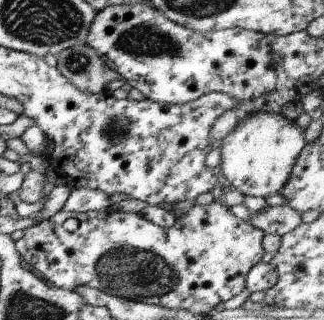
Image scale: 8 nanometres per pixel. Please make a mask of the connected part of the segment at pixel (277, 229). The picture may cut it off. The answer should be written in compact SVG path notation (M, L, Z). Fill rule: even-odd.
M286 205L264 207L262 211L250 213L247 223L255 229L260 229L263 235L282 236L298 227L301 221L300 213Z

